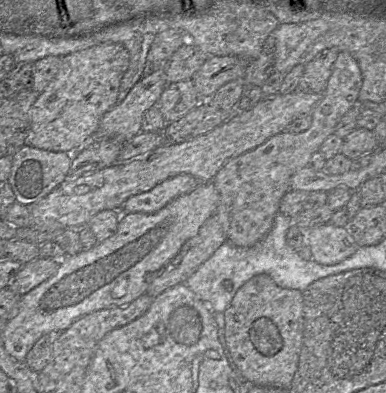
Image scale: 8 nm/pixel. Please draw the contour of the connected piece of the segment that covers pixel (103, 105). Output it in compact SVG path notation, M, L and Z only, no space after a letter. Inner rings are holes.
M100 44L62 58L60 69L30 109L26 144L34 148L76 153L95 138L100 120L116 105L129 54L120 44Z

